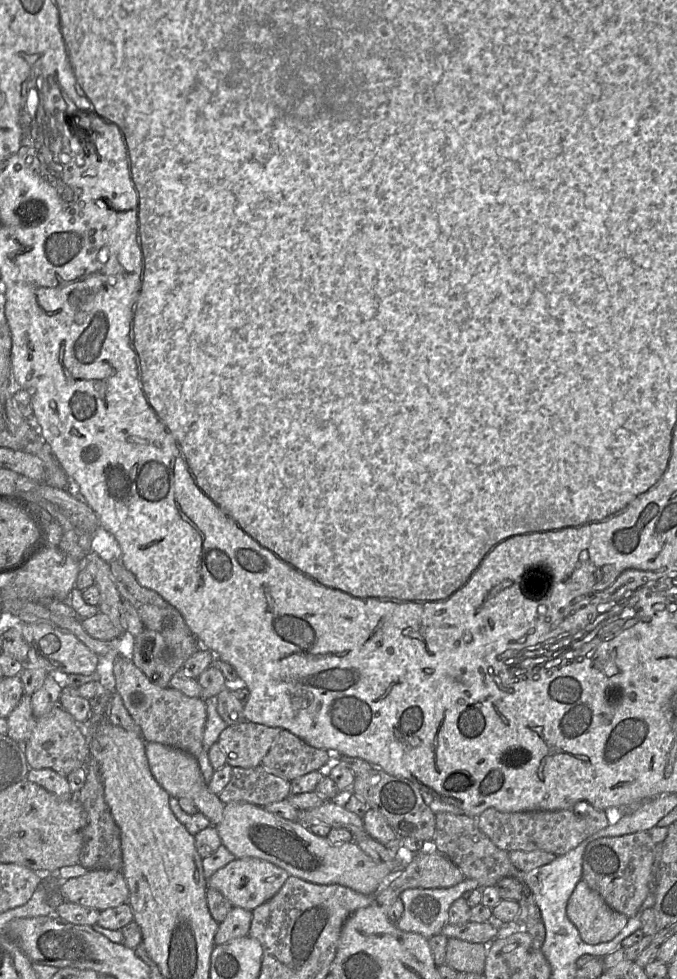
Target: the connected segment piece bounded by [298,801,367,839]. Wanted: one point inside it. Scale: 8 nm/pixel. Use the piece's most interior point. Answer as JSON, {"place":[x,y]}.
{"place":[333,813]}

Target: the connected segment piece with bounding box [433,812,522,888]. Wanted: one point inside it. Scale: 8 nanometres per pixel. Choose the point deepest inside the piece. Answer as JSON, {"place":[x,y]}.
{"place":[457,836]}

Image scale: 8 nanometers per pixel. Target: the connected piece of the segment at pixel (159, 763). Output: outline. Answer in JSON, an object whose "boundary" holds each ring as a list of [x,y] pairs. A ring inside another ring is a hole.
{"boundary":[[[147,742],[145,745],[150,770],[159,785],[172,797],[190,799],[198,811],[209,819],[210,826],[219,824],[223,819],[225,804],[217,794],[210,792],[204,781],[198,758],[186,751],[158,742]]]}

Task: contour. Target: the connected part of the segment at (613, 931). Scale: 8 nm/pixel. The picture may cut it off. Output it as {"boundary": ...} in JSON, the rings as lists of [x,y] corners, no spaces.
{"boundary":[[[581,879],[575,886],[566,907],[566,914],[578,929],[581,939],[590,945],[612,940],[627,924],[628,917],[611,909],[600,895]]]}

